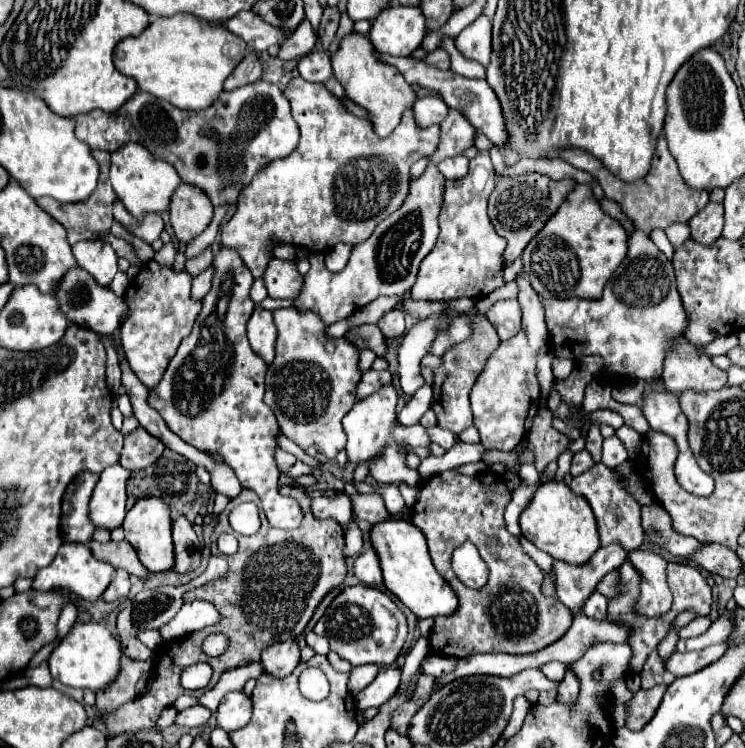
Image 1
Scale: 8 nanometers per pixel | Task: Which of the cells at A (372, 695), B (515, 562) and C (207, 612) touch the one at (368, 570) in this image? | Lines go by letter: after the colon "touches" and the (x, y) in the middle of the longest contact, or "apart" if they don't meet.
A: apart
B: apart
C: apart

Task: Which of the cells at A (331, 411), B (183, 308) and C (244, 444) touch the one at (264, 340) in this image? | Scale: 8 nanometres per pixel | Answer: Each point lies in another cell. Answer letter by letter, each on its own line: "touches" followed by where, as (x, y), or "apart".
A: touches (273, 321)
B: apart
C: touches (249, 341)

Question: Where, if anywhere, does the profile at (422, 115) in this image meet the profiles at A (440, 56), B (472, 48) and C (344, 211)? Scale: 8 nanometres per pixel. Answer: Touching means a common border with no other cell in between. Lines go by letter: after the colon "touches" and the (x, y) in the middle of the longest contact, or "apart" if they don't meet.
A: apart
B: apart
C: touches (419, 123)

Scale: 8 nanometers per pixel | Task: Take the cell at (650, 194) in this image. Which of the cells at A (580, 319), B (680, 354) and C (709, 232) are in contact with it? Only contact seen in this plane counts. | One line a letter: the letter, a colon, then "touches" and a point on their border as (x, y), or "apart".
A: touches (643, 232)
B: apart
C: touches (697, 212)

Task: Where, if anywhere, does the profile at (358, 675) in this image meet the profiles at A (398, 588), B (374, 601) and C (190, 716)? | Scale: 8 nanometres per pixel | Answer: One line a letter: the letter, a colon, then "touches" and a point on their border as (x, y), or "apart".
A: apart
B: touches (366, 664)
C: apart

